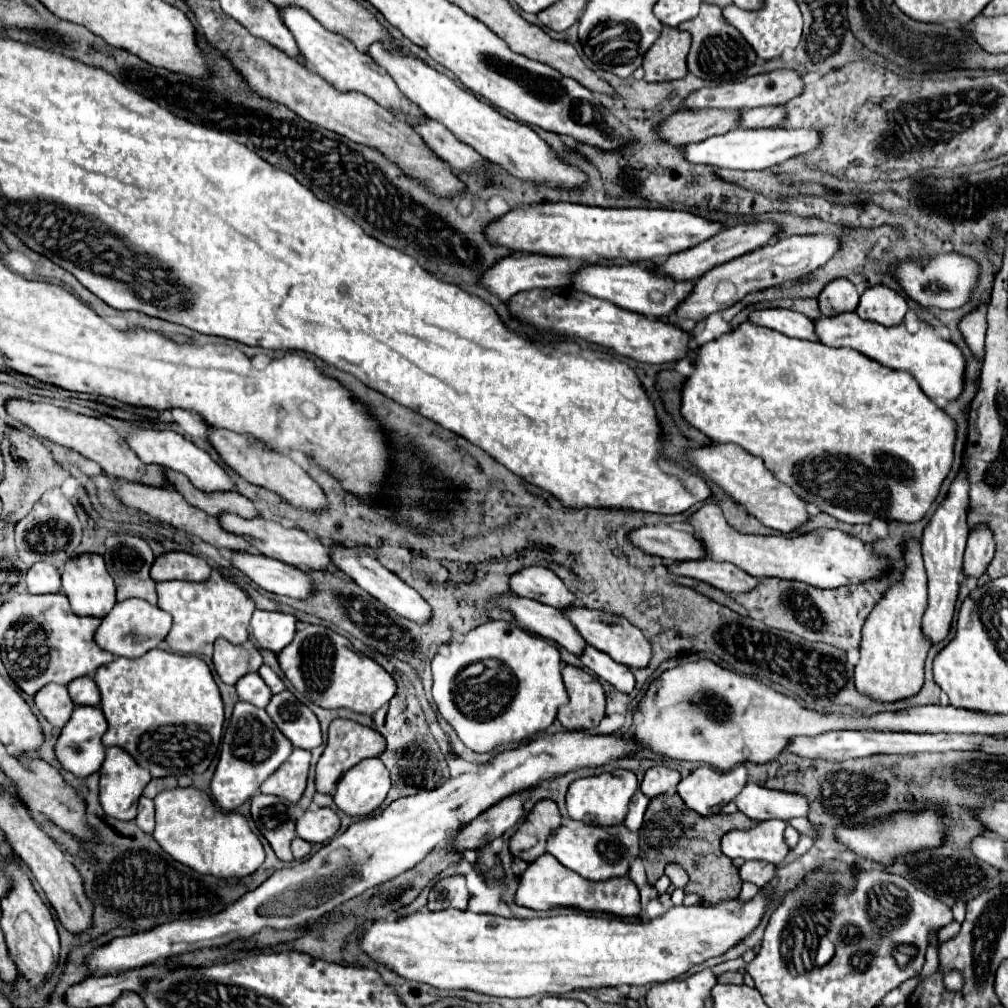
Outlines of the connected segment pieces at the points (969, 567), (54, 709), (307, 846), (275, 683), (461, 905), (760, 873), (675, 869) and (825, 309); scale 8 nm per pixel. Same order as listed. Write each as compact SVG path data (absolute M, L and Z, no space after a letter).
M980 525L972 529L968 535L966 553L964 553L964 573L968 577L978 579L986 571L992 557L994 557L992 529L988 529L988 525Z
M56 683L44 687L44 689L40 689L40 693L36 693L34 705L48 719L48 723L58 729L62 729L68 723L72 709L74 709L68 689L64 685L56 685Z
M296 837L296 839L292 841L292 853L294 853L294 859L296 859L296 861L304 859L304 857L310 853L310 849L312 849L312 843L308 843L308 841L300 839L300 837Z
M262 665L258 673L260 673L260 677L264 679L264 683L272 689L272 693L282 693L282 691L286 689L284 681L282 681L282 679L280 679L280 677L278 677L278 675L268 667L268 665Z
M450 875L440 879L428 897L428 909L430 911L438 911L438 909L446 909L446 907L454 907L464 911L468 907L468 889L466 889L466 879L462 875Z
M746 861L740 867L742 881L750 881L750 883L754 883L758 887L764 887L774 875L776 875L776 867L766 863L766 861Z
M668 863L664 873L670 877L672 885L676 885L678 889L684 889L684 887L686 887L686 883L688 883L688 873L686 873L686 869L684 869L682 865L678 865L678 863Z
M848 279L830 281L818 295L820 311L826 317L838 315L842 311L854 311L858 307L858 299L860 299L860 293L856 291L854 283Z

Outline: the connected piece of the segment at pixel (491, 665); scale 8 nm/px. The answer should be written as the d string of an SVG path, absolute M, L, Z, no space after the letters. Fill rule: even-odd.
M488 621L468 631L464 635L464 641L448 643L446 655L436 653L436 657L432 659L432 675L432 697L438 705L440 715L454 727L462 743L476 753L490 753L492 749L498 749L502 745L520 743L534 733L546 731L546 727L554 723L560 705L568 701L568 693L560 675L560 653L556 645L550 645L542 637L528 635L520 627L510 627L510 621ZM478 661L484 663L488 669L482 675L468 677L464 681L464 667Z

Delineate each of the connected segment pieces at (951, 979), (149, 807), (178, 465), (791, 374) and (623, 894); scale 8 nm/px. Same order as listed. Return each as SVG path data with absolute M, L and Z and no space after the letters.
M950 969L948 973L944 973L944 985L950 991L960 991L964 987L964 975L958 973L956 969Z
M140 797L138 801L138 815L136 815L136 825L144 833L154 831L154 801L148 797Z
M138 427L138 429L130 429L124 439L128 441L128 447L140 457L142 463L156 463L156 465L168 467L172 471L184 473L202 491L230 491L230 489L234 489L232 479L222 471L222 467L216 461L212 461L212 457L204 449L196 447L192 441L178 435L176 431Z
M750 321L738 325L736 329L724 333L718 339L712 339L710 343L704 343L698 349L696 357L692 359L692 373L690 373L690 377L686 377L680 395L682 395L680 413L692 427L702 431L712 441L736 443L742 449L746 449L748 453L762 457L766 467L772 473L776 473L776 479L784 481L784 485L788 485L800 499L804 499L806 503L814 503L820 511L824 511L844 523L870 523L872 519L884 519L884 521L896 519L896 521L906 521L906 523L920 521L926 515L932 501L936 499L940 485L946 479L950 465L952 465L956 425L938 405L934 405L922 393L920 385L916 383L916 379L910 373L884 367L878 361L872 361L854 349L828 347L818 341L792 339L784 333L778 333L768 327L758 327Z
M550 853L540 855L536 861L528 865L528 869L520 875L520 887L516 891L516 903L524 905L528 909L554 909L554 907L574 907L580 911L602 911L602 913L612 913L618 917L636 917L640 915L640 895L632 879L622 877L622 879L610 879L602 883L588 881L580 877L576 871L564 869L560 861L556 861Z

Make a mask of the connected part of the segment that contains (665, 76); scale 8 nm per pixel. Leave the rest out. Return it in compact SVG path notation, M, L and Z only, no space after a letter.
M664 27L658 41L644 55L646 81L674 81L688 75L686 55L690 49L690 33Z

